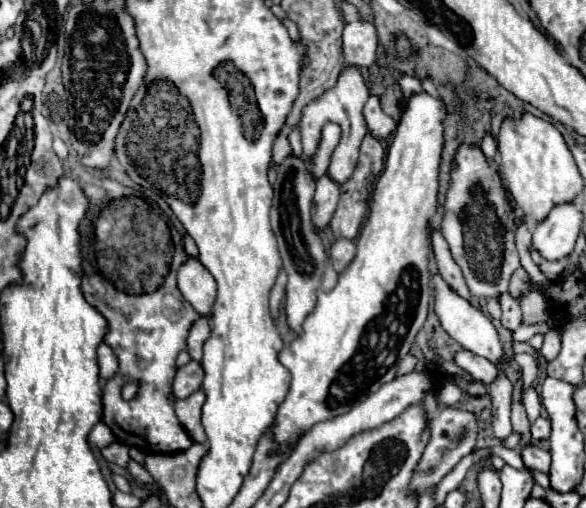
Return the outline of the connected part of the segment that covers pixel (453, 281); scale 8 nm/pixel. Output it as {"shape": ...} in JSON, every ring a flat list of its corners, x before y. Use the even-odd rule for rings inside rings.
{"shape":[[432,232,432,250,434,250,434,256,436,256,436,262,438,262,438,270,440,270,440,276,444,278,444,282,458,294,462,296,464,300,468,300,474,308,482,310,482,306,478,304,478,300,470,294,468,286,466,286,466,280,462,276,462,270,458,268,458,264,454,262,452,254,450,254,450,248,444,240,444,236,440,232]]}

